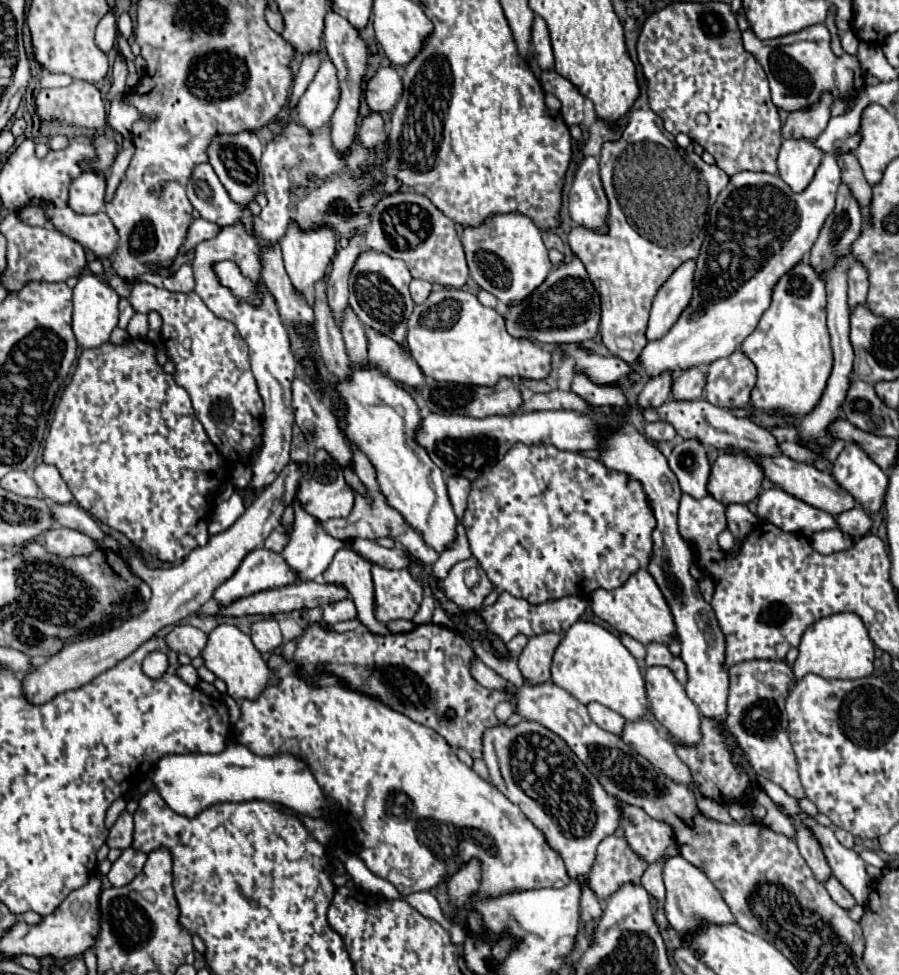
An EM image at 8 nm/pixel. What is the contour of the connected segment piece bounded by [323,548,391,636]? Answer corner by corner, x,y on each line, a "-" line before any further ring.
339,550
335,562
325,570
325,582
343,586
349,592
349,598
355,602
357,620
377,636
389,636
391,630
387,624
379,622
375,616
375,588
371,578
371,564
365,558
359,558
353,550

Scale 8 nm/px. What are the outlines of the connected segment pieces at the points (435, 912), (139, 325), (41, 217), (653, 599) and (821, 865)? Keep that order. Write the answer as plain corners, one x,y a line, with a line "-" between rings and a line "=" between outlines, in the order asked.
417,892
417,894
411,894
405,898
417,912
421,912
425,918
431,918
435,922
439,922
445,930
449,930
451,922
443,916
441,912
441,906
437,902
437,898
431,894
431,892
=
135,314
127,326
131,338
145,338
147,336
147,314
=
27,207
23,210
23,216
21,216
27,224
31,226
47,226
51,224
51,218
45,214
45,210
40,207
=
639,570
639,574
633,574
619,590
609,590
609,592
597,590
589,598
589,608
601,620
609,622
615,630
619,630
621,634
633,636
635,640
639,640
645,646
651,642
669,644
671,640
677,638
677,628
673,622
671,608
669,608
659,586
655,584
655,580
651,578
651,574
647,570
=
801,824
797,826
797,846
799,846
799,852
801,852
803,860
811,868
815,880
825,884
829,880
829,876
831,876
831,868
829,868
829,864
827,864
827,860
825,860
825,856
821,852
821,846
813,838
813,834

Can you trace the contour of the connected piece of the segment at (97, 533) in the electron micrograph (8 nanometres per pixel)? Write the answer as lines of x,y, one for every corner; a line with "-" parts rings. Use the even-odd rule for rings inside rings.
55,504
55,506
51,506
51,512
55,514
55,520
59,526
83,532
97,542
103,542
107,536
101,530
101,526
91,518
91,514
87,514
83,508
75,506
75,504

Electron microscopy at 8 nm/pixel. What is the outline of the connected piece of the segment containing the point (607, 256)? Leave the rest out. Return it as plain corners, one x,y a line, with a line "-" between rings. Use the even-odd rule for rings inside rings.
633,110
627,118
627,126
617,142
605,142
601,150
601,182
605,194
609,196
609,234
601,236
587,228
573,228
569,232
569,246
573,254
585,264
595,290
601,296
601,336
603,344
627,364
639,364
641,350
647,346
645,330
649,320
651,302
657,290
667,282
667,278
687,260
699,256
703,242
703,226
707,222
707,212
715,204
719,192
727,186
729,176
717,166
709,166
701,156
691,152
691,162
687,150
679,148
677,142
665,132
661,118
649,110
-
617,338
631,338
633,350
621,350

